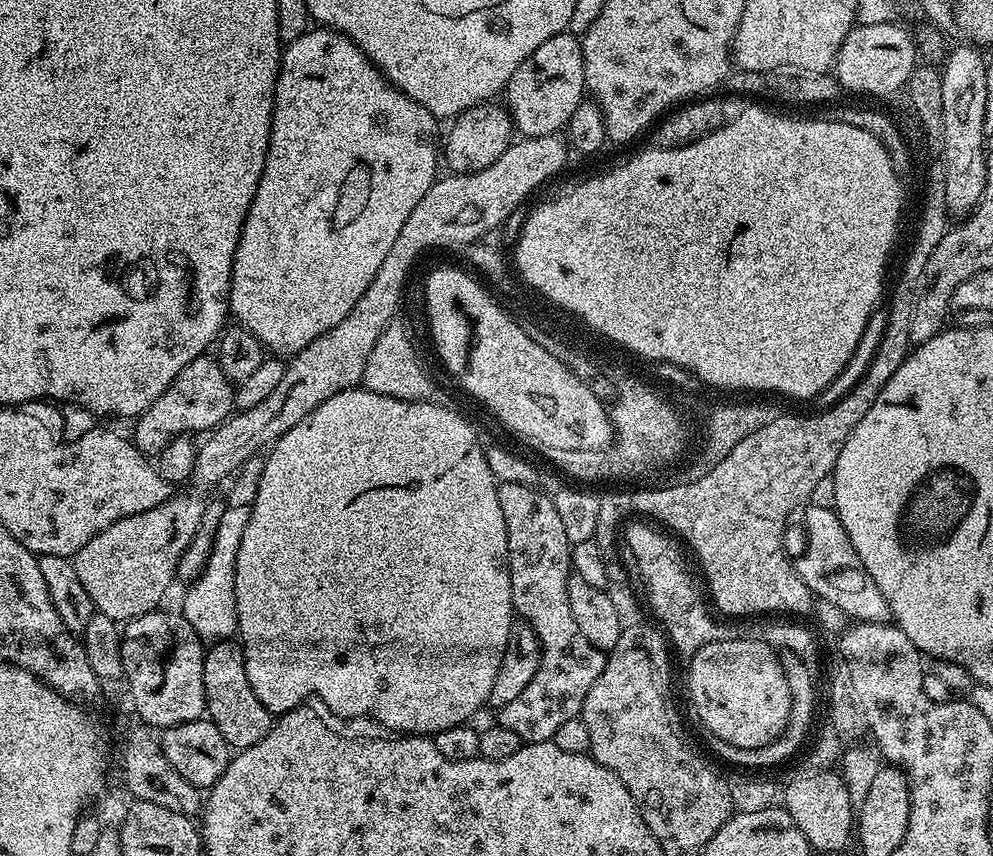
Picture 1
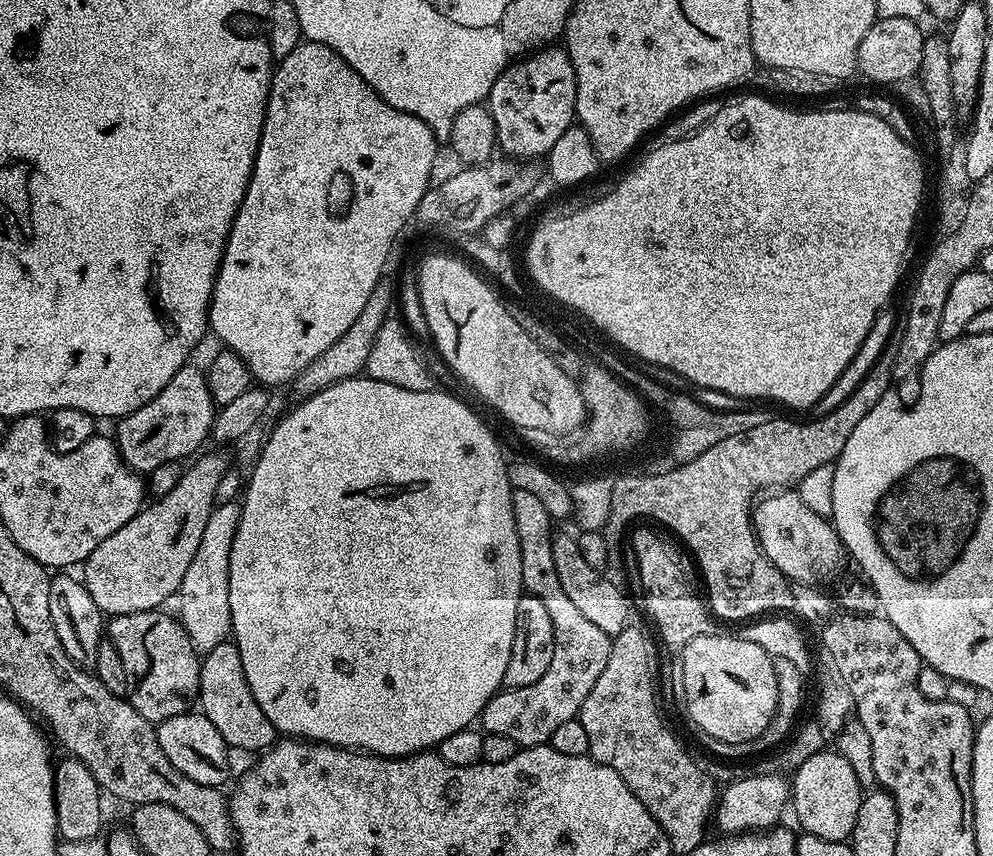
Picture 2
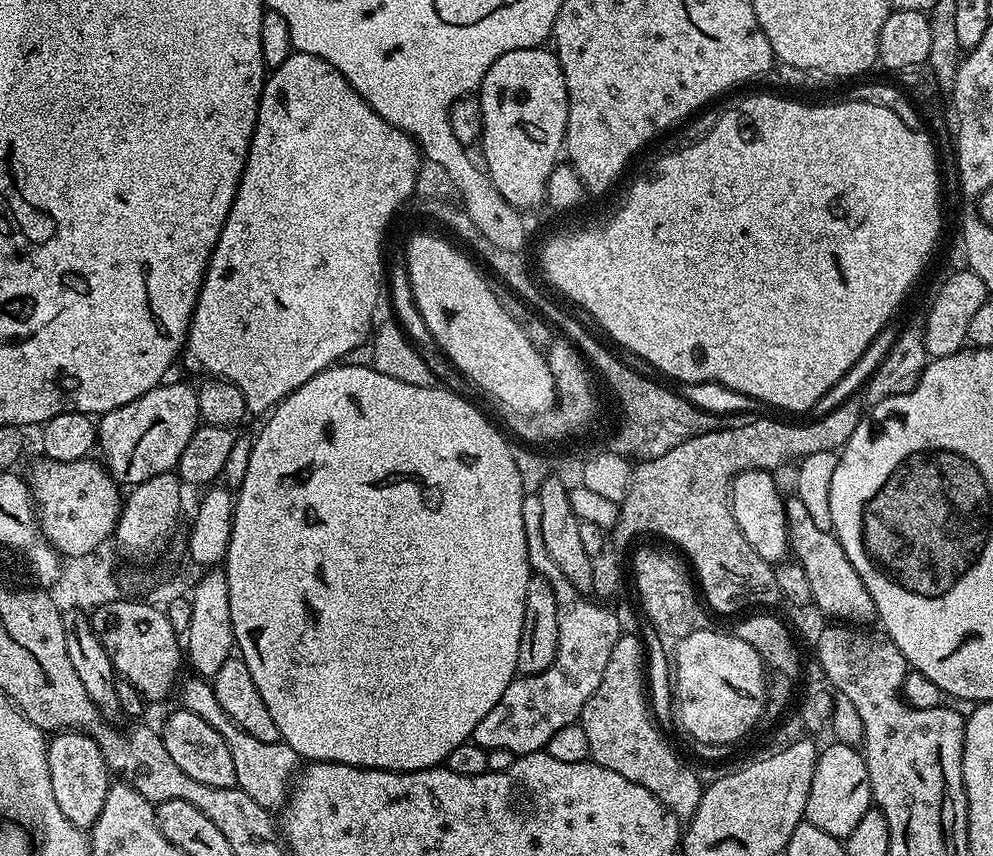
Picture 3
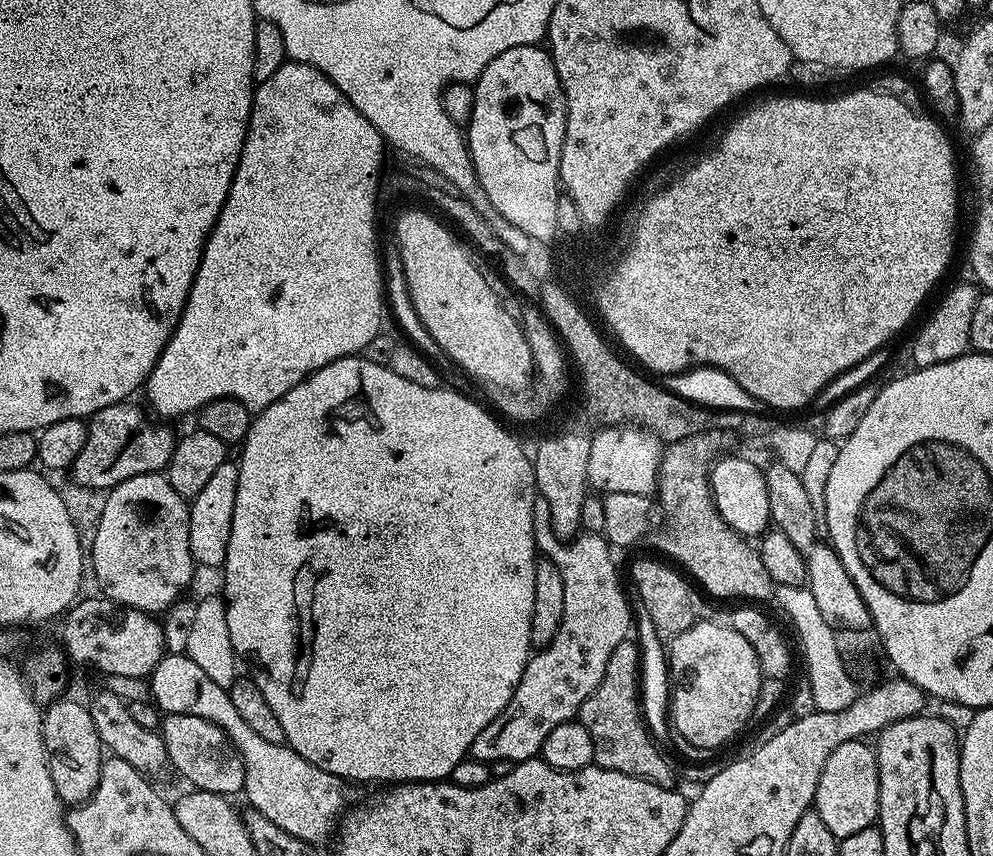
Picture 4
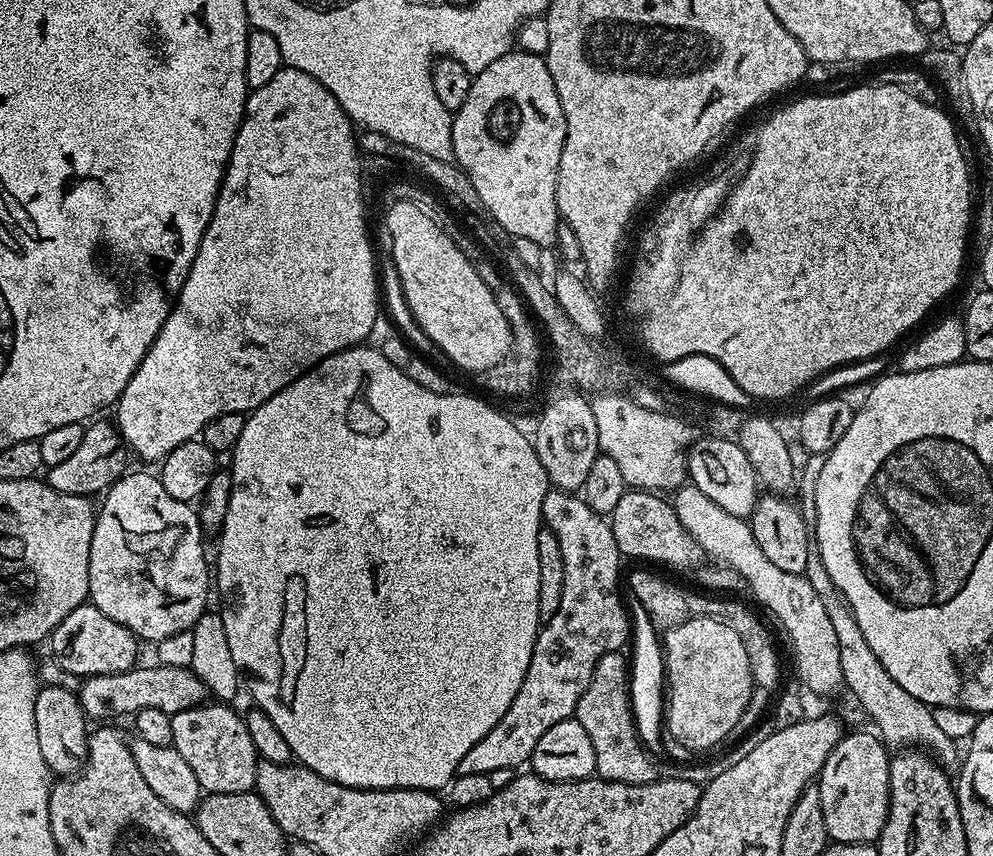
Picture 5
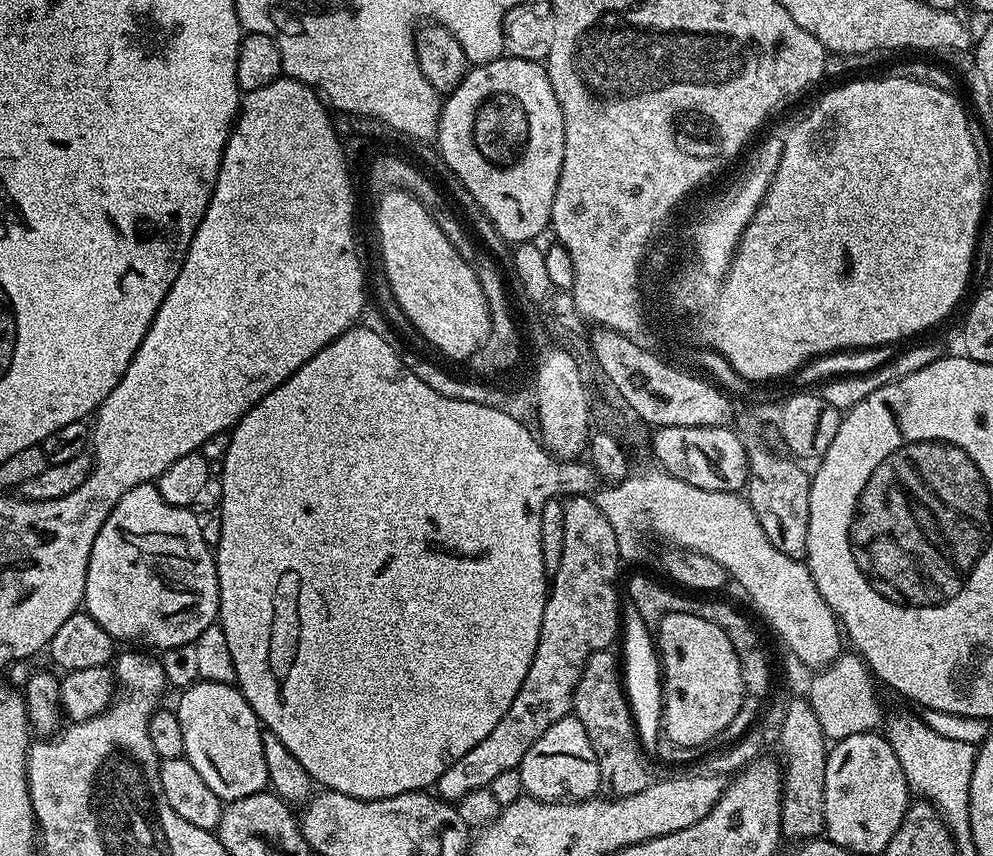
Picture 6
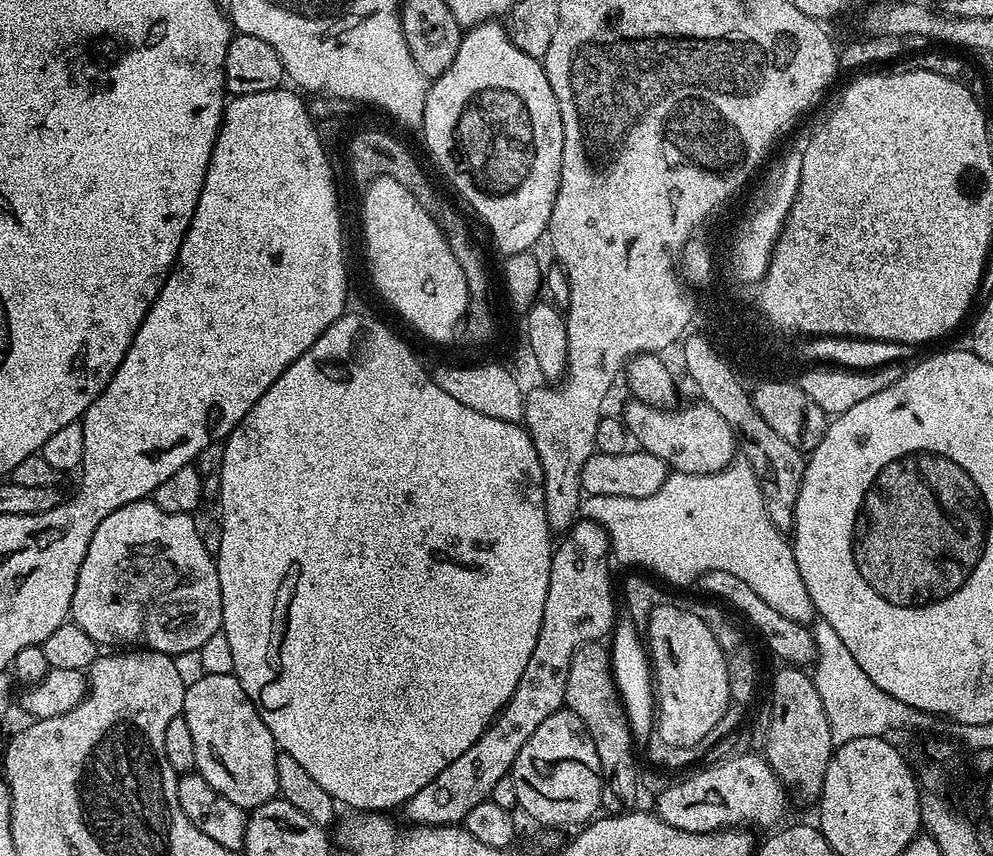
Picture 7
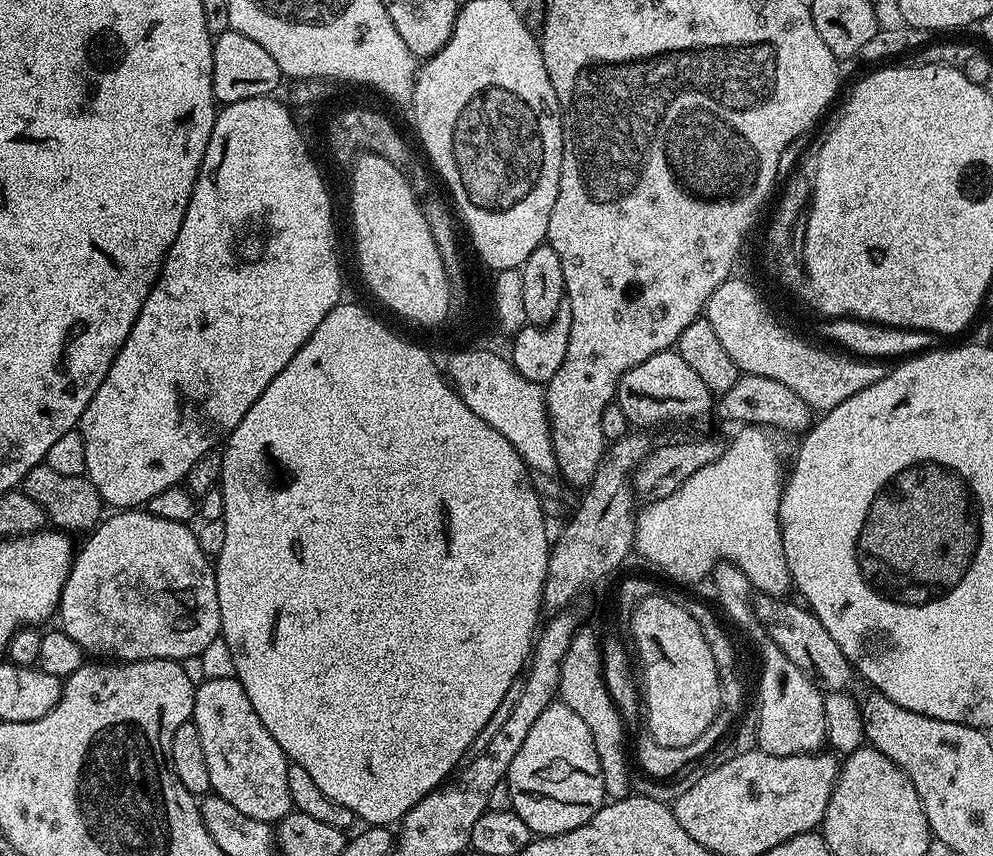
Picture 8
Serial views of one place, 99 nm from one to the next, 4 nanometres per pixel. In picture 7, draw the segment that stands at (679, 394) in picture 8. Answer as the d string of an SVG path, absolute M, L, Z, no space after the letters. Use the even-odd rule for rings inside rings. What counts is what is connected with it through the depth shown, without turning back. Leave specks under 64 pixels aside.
M635 399L629 403L625 406L624 412L622 411L622 419L625 426L628 427L629 437L635 443L637 440L640 443L637 445L643 451L654 454L654 458L658 458L662 463L668 465L672 472L710 474L711 472L721 472L723 468L733 463L738 452L736 435L730 430L730 426L726 426L726 418L722 418L722 414L717 414L709 404L695 402L696 404L688 404L685 408L676 406L669 410L667 407L656 407Z

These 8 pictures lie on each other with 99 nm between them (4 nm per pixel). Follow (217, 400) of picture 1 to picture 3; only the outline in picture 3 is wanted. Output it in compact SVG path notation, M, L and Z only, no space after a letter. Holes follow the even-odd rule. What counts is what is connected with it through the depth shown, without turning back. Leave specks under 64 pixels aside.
M162 382L157 388L150 389L134 402L130 402L126 406L118 406L118 410L110 410L99 417L98 452L101 452L99 455L102 457L104 467L108 469L108 473L121 486L135 486L163 472L173 471L179 465L182 450L186 450L190 438L202 423L196 388L188 384L168 383Z

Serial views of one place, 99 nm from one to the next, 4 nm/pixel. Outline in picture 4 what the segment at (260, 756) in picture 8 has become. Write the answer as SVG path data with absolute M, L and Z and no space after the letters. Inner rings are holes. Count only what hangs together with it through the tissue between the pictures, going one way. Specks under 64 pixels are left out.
M190 714L165 715L162 720L162 735L168 751L168 763L177 768L193 789L201 792L213 792L229 798L243 793L244 771L242 758L236 753L236 747L226 738L218 726Z

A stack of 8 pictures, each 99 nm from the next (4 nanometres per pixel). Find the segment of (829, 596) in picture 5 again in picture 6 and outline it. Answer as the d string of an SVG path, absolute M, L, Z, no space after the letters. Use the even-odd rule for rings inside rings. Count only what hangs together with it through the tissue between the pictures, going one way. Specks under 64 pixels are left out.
M917 713L900 714L885 725L884 735L898 757L906 774L909 789L918 792L925 801L937 807L940 804L967 804L970 798L970 781L976 761L975 745L951 741L926 726Z

